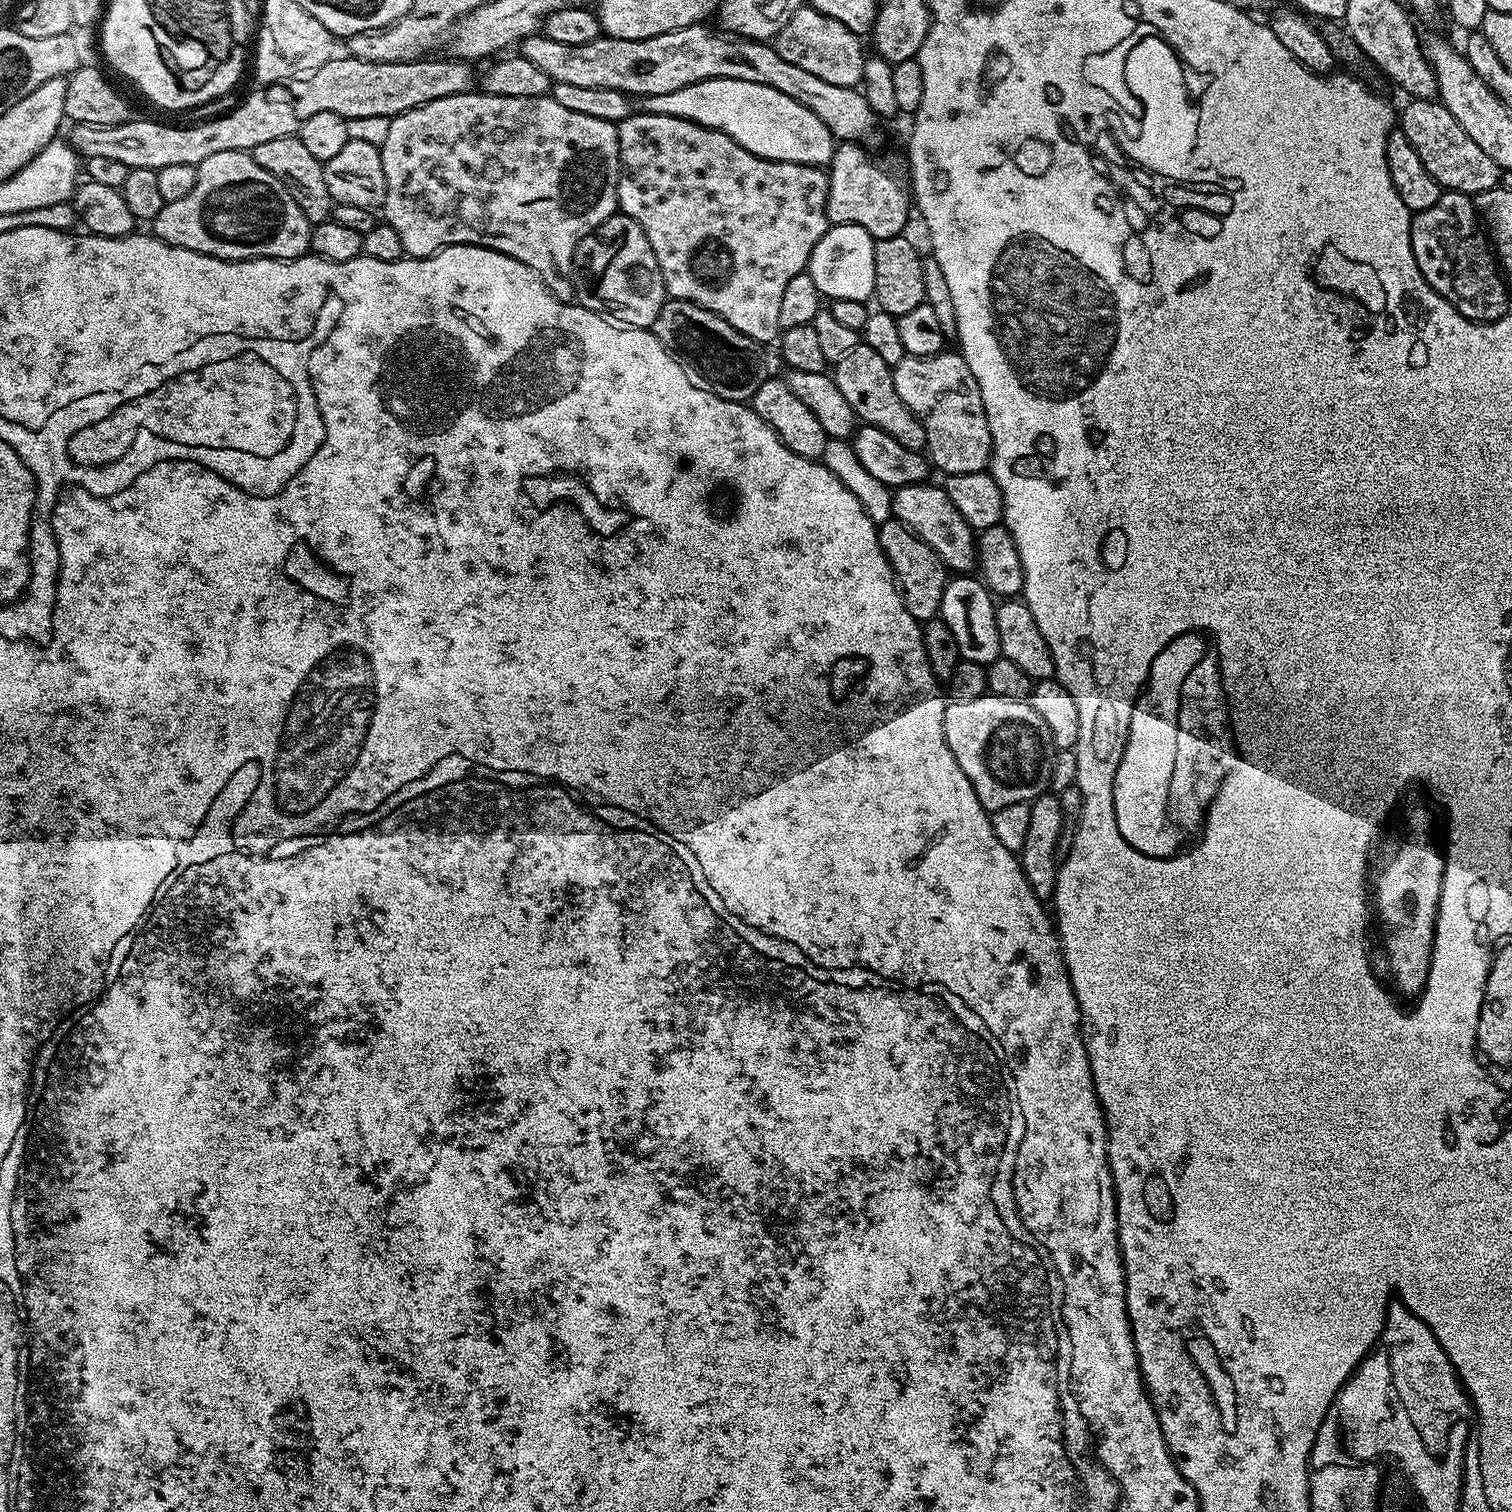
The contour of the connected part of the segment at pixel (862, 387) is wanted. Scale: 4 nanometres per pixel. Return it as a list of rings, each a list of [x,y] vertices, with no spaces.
[[[860,343],[857,348],[850,350],[850,354],[846,354],[846,358],[842,358],[842,362],[834,366],[834,379],[838,390],[846,394],[846,402],[850,402],[850,406],[856,412],[857,421],[890,434],[894,442],[915,452],[925,447],[926,430],[922,422],[918,422],[910,406],[906,406],[902,398],[898,398],[898,390],[894,390],[892,368],[886,362],[882,362],[881,356],[870,350],[870,346]]]

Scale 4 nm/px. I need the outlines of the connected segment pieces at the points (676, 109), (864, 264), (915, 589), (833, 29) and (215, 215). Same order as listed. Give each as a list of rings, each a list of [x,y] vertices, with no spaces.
[[[734,78],[703,80],[670,94],[645,96],[642,104],[643,111],[677,116],[718,130],[738,142],[738,146],[750,150],[750,154],[767,160],[817,166],[827,166],[832,162],[834,137],[822,118],[818,118],[818,114],[810,114],[810,110],[794,102],[794,98],[786,98],[786,94],[765,84]]]
[[[834,224],[814,246],[812,256],[808,259],[807,269],[814,286],[818,286],[821,297],[829,301],[838,298],[854,298],[865,302],[873,299],[874,286],[874,241],[862,226],[853,224]]]
[[[895,518],[878,525],[878,542],[896,576],[906,610],[910,610],[912,617],[921,622],[938,616],[942,606],[942,590],[950,579],[949,569],[944,567],[940,555]]]
[[[810,6],[800,8],[782,26],[782,30],[774,37],[774,47],[786,62],[794,62],[794,66],[802,66],[809,74],[822,78],[822,82],[830,82],[834,86],[855,88],[863,78],[863,66],[866,52],[860,49],[861,37],[855,36],[842,22],[834,18],[826,18],[826,14],[818,14]]]
[[[221,150],[219,154],[210,154],[210,158],[197,164],[196,169],[198,170],[198,182],[194,182],[194,190],[190,190],[190,194],[186,194],[186,198],[181,198],[179,202],[165,204],[164,209],[158,214],[158,218],[151,221],[150,228],[156,239],[164,240],[170,246],[194,250],[207,256],[217,256],[220,260],[257,260],[259,256],[265,256],[271,260],[297,260],[298,257],[309,251],[313,225],[309,224],[306,214],[302,214],[298,202],[294,202],[290,190],[286,190],[286,186],[282,186],[282,182],[278,182],[278,178],[274,178],[274,174],[270,174],[270,170],[262,170],[262,166],[258,166],[258,162],[254,162],[251,151]]]

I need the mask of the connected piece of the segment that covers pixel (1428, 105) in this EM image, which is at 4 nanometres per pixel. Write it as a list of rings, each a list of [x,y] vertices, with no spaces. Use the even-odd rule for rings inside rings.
[[[1409,99],[1408,105],[1398,112],[1398,128],[1410,138],[1410,146],[1418,150],[1418,158],[1422,158],[1422,166],[1434,174],[1434,178],[1439,182],[1441,189],[1449,192],[1462,192],[1475,194],[1485,192],[1497,187],[1501,183],[1502,169],[1490,154],[1485,154],[1458,126],[1454,114],[1446,110],[1446,106],[1441,104],[1439,99],[1414,100]]]

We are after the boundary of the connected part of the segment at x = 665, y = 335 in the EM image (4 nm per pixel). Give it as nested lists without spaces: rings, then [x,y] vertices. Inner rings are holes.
[[[665,299],[662,310],[658,318],[651,326],[651,331],[662,342],[662,346],[682,366],[686,378],[690,378],[691,384],[698,386],[702,390],[710,390],[718,394],[718,398],[727,400],[738,400],[741,402],[751,401],[752,395],[762,386],[764,380],[769,379],[768,364],[764,361],[765,349],[754,338],[746,338],[742,330],[734,330],[730,322],[726,322],[718,314],[698,306],[694,302],[685,300]]]

